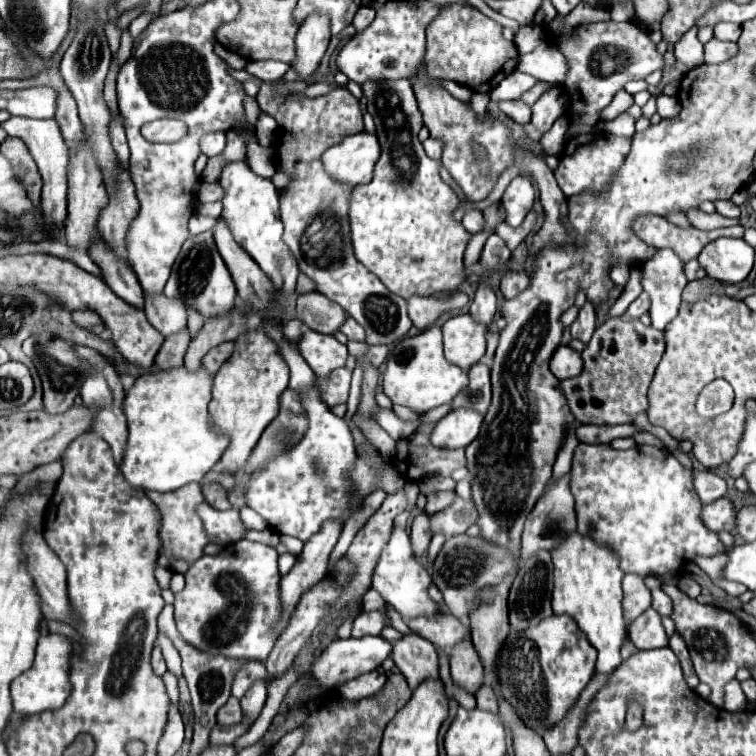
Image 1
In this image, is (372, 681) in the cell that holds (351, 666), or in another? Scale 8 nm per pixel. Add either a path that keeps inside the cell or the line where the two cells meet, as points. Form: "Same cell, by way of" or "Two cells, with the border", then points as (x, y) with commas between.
Two cells, with the border (336, 691), (338, 687), (341, 686), (341, 684), (344, 684), (345, 682), (352, 680), (353, 678), (358, 678), (361, 674), (376, 671)

